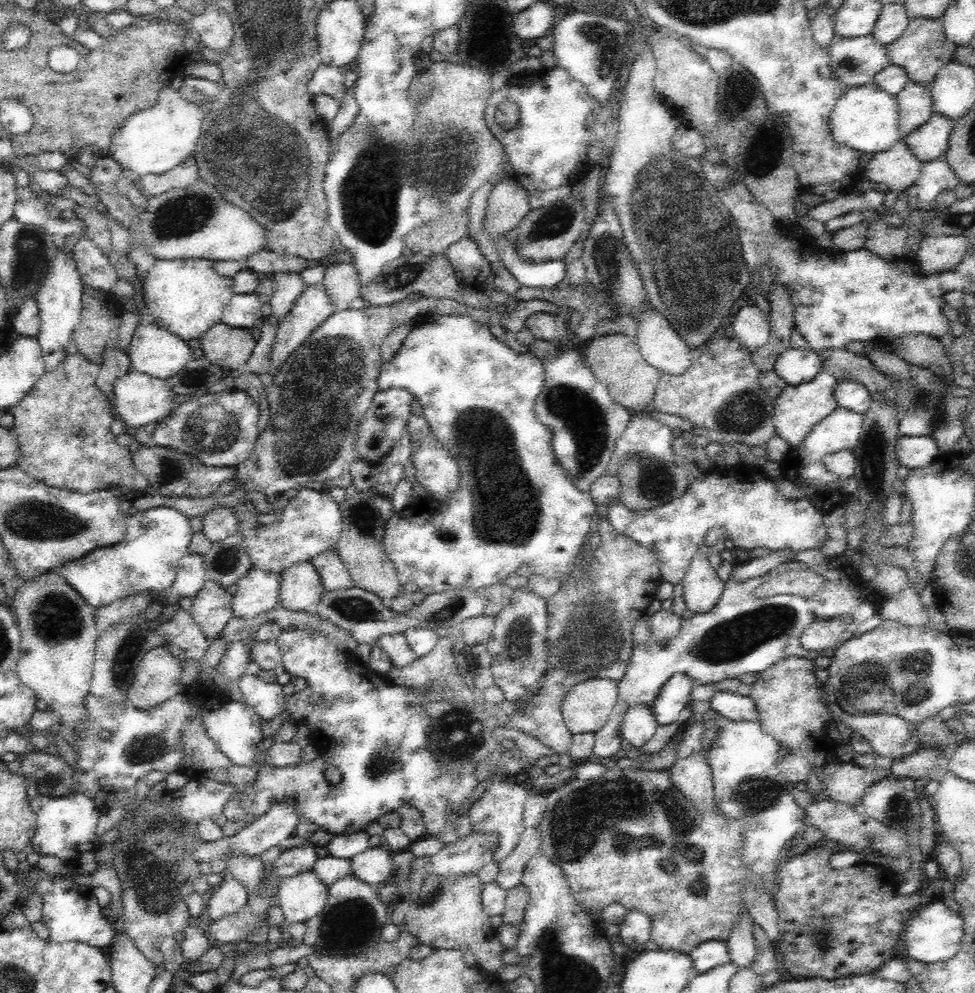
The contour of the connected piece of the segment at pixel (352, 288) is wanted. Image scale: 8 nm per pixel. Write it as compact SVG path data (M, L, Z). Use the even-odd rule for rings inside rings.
M332 264L325 268L323 285L326 293L330 295L330 301L336 306L347 305L354 298L361 297L361 280L356 267L353 264Z

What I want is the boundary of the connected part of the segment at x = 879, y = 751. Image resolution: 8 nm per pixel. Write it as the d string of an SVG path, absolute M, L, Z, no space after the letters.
M842 711L835 720L864 736L872 745L875 756L889 756L892 760L898 760L920 748L917 726L897 714L850 714Z

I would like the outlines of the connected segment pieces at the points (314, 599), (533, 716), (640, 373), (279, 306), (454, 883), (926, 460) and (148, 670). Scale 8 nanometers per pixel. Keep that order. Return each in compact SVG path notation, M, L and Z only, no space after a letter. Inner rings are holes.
M302 562L281 573L278 602L288 610L315 610L325 590L316 568L311 562Z
M600 517L598 532L602 540L596 550L587 552L594 558L590 558L590 566L584 566L584 574L579 580L563 581L557 593L546 599L548 666L536 690L522 709L506 715L500 724L531 735L559 755L568 753L572 738L561 713L563 698L575 684L588 679L622 680L633 649L634 624L656 599L662 580L658 556L652 550L619 534L607 518Z
M624 333L594 336L588 342L583 357L597 381L608 389L614 401L632 414L644 412L644 408L652 402L661 372L646 362L635 336Z
M278 270L272 272L273 296L269 304L271 304L272 313L277 320L284 318L284 314L290 312L292 304L300 297L305 290L306 283L302 281L300 273L286 272Z
M473 872L450 878L426 874L415 901L407 908L401 928L434 949L456 949L463 953L469 950L485 972L496 973L503 964L505 948L495 937L490 917L483 912L481 894L484 885Z
M931 434L928 436L899 435L895 451L901 466L909 469L930 466L941 454Z
M168 644L148 650L138 663L125 704L149 710L180 692L183 662L172 655Z

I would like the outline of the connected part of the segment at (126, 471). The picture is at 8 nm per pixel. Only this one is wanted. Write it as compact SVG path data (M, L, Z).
M80 353L68 354L60 366L52 372L45 372L32 390L16 406L6 411L14 417L13 429L19 444L19 457L16 467L29 474L45 486L90 494L94 490L109 490L120 501L140 496L148 486L147 478L133 465L128 447L121 446L110 431L115 419L113 403L98 390L95 380L100 365L88 360Z

